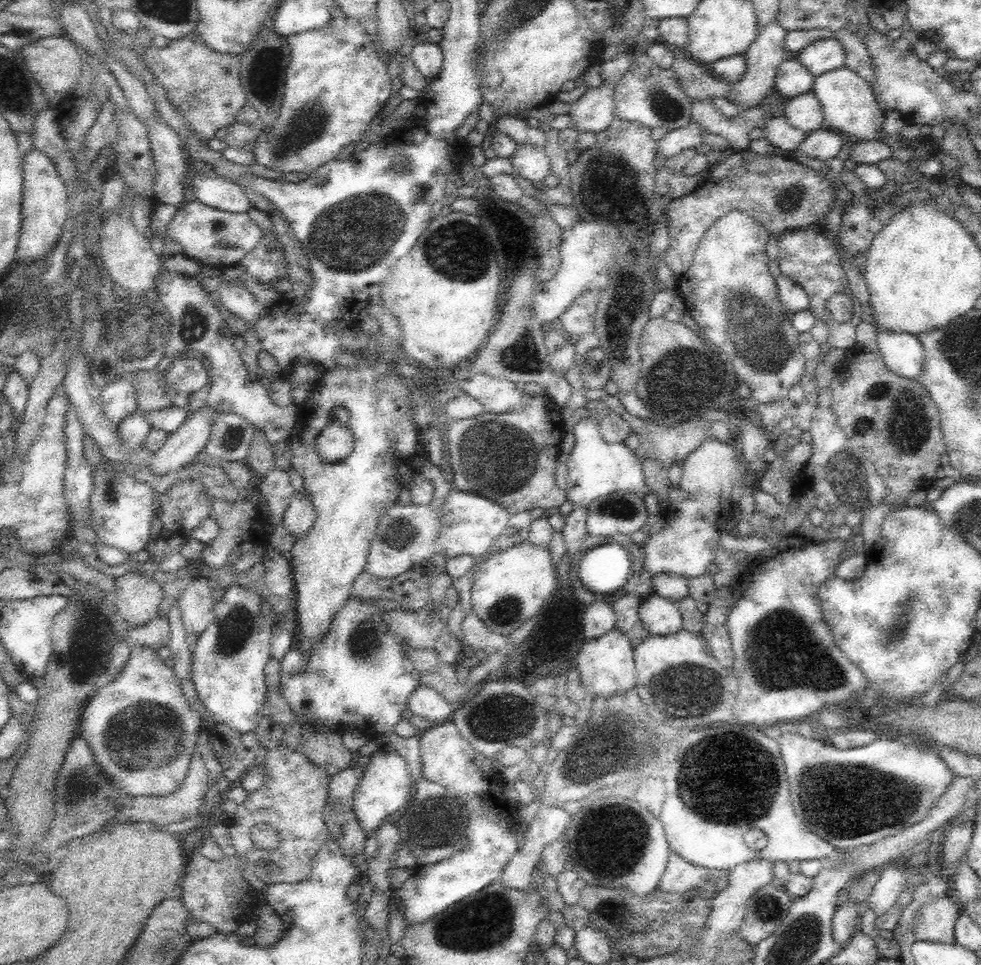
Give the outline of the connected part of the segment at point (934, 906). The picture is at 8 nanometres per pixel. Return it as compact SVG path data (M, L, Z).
M952 893L934 897L930 895L911 921L910 929L917 940L952 943L955 940L955 922L961 912L961 904L953 897Z

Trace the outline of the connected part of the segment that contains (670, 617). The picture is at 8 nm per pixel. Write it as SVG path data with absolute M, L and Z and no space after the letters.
M652 593L642 598L639 621L652 636L670 636L681 629L681 612L675 602Z

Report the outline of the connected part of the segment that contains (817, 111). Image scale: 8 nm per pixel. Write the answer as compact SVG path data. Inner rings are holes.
M811 92L790 99L784 108L783 116L794 128L805 133L825 127L821 104Z

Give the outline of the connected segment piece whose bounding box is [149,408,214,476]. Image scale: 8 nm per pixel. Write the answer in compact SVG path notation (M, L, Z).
M204 408L188 416L174 432L168 433L162 446L151 454L149 469L162 476L176 472L195 460L209 442L213 412Z

